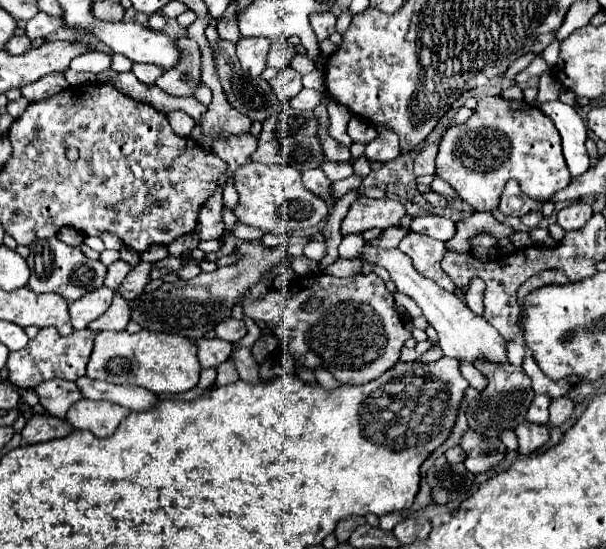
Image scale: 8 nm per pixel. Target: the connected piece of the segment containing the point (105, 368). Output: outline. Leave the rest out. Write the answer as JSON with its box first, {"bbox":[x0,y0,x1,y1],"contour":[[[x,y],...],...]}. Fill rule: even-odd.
{"bbox":[87,329,201,393],"contour":[[[141,329],[139,333],[129,331],[101,331],[95,337],[95,347],[91,353],[91,359],[87,363],[87,377],[101,379],[115,385],[139,385],[153,393],[183,393],[193,387],[197,387],[201,365],[197,361],[197,345],[191,339],[169,335],[169,333],[155,333]]]}

